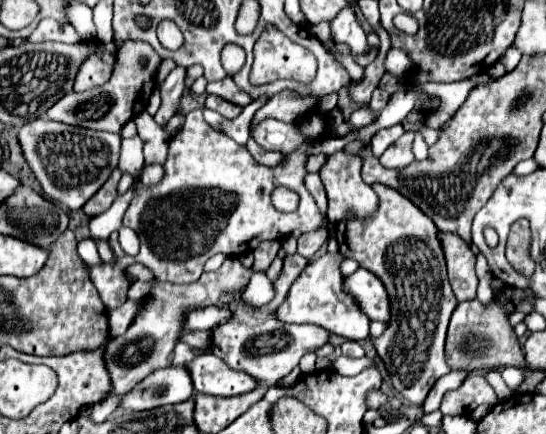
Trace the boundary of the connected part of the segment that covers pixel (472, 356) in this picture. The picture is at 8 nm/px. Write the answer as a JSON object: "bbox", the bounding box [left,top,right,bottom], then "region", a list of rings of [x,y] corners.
{"bbox":[445,289,523,371],"region":[[[503,289],[493,291],[493,301],[485,307],[477,299],[463,301],[453,311],[449,321],[447,341],[445,341],[445,359],[453,371],[493,371],[505,369],[511,365],[523,365],[523,351],[519,339],[509,323],[509,311],[503,305]]]}

